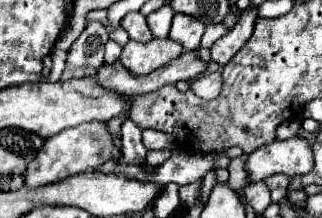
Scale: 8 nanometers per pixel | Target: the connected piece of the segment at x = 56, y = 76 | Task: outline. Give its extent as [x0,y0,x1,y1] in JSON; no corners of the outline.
[48,48,67,83]

